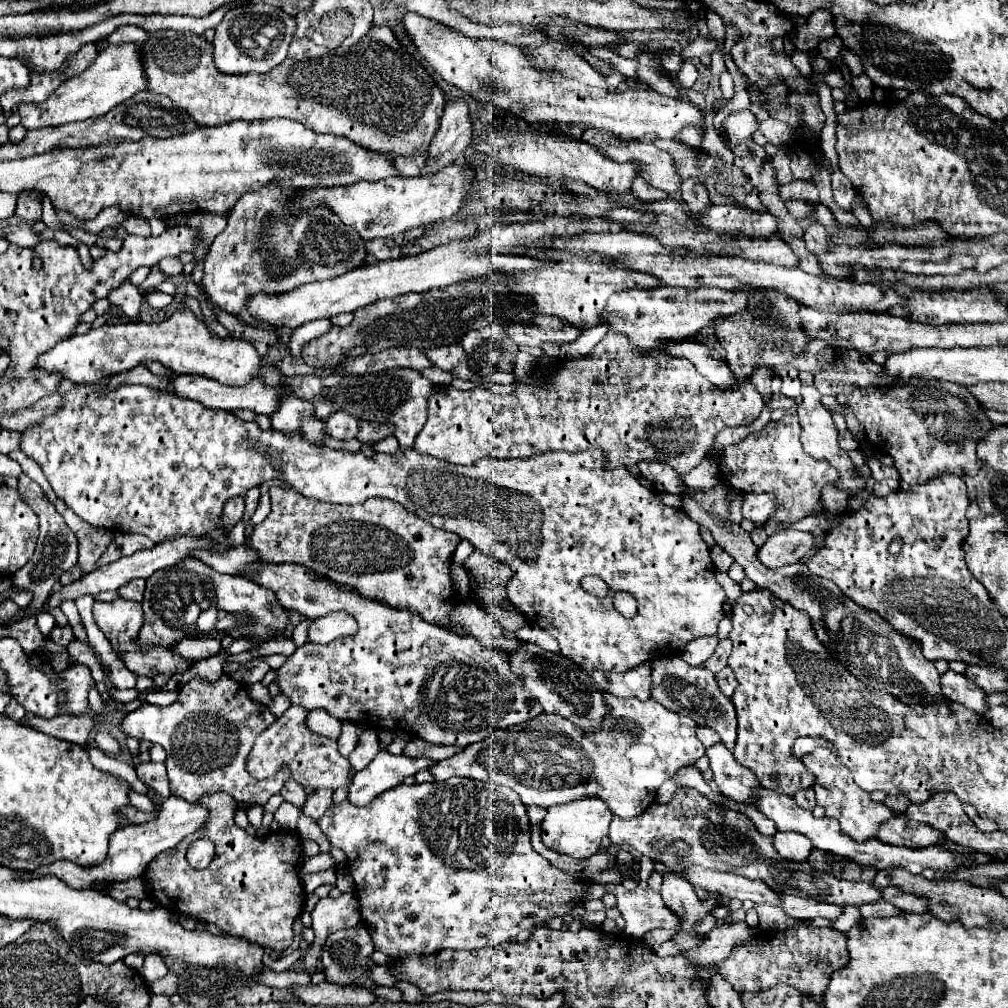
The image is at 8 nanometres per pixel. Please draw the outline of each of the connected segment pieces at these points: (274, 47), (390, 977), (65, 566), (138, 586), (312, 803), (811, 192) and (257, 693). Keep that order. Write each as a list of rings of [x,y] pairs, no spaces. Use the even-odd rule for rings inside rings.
[[[245,7],[229,9],[223,21],[215,29],[213,59],[219,71],[241,75],[241,73],[267,73],[287,57],[287,47],[293,41],[295,21],[291,15],[283,15],[271,7],[271,15],[249,13]]]
[[[375,965],[371,967],[371,977],[377,985],[383,985],[383,987],[393,987],[399,979],[395,977],[395,973],[391,971],[391,967],[383,967],[383,965]]]
[[[23,473],[23,477],[19,479],[19,495],[21,495],[21,499],[37,513],[41,533],[39,533],[39,539],[37,539],[35,555],[27,561],[25,567],[21,567],[21,569],[13,575],[13,585],[19,587],[19,589],[31,591],[31,593],[33,593],[33,599],[37,599],[39,605],[45,605],[45,601],[47,601],[47,597],[51,595],[53,585],[57,583],[57,579],[61,577],[61,573],[69,571],[69,569],[75,567],[75,563],[77,563],[77,539],[75,539],[73,531],[65,525],[63,517],[57,513],[55,505],[45,497],[43,489],[41,489],[33,479],[29,479],[25,473]]]
[[[137,579],[137,581],[129,581],[127,585],[119,587],[117,593],[123,599],[131,599],[131,601],[141,601],[143,599],[143,591],[145,591],[145,579]]]
[[[317,789],[305,803],[303,807],[303,813],[307,817],[311,817],[313,821],[319,821],[319,817],[323,817],[323,813],[331,807],[331,795],[333,791],[331,789]]]
[[[809,179],[809,181],[795,181],[791,185],[781,185],[779,187],[779,195],[781,199],[789,199],[789,197],[799,197],[807,203],[813,203],[813,201],[819,201],[819,191],[815,187],[815,183]]]
[[[263,683],[249,685],[247,691],[249,691],[251,699],[255,699],[255,701],[259,701],[259,703],[263,703],[263,705],[269,705],[269,701],[271,701],[271,693],[269,693],[269,689],[267,689]]]

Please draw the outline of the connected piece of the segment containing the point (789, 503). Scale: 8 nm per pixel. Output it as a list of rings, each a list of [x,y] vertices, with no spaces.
[[[791,419],[789,423],[787,421],[769,421],[763,427],[763,431],[755,431],[749,437],[745,437],[743,441],[723,449],[719,475],[731,491],[737,491],[737,493],[767,493],[767,495],[775,497],[775,503],[777,503],[775,511],[769,515],[769,521],[765,525],[767,535],[775,535],[775,533],[783,531],[781,525],[797,523],[797,521],[801,521],[809,515],[825,511],[823,499],[821,499],[821,489],[823,487],[833,487],[833,483],[839,481],[839,471],[829,461],[819,461],[819,459],[811,457],[809,453],[803,453],[801,431],[803,429],[795,419]]]

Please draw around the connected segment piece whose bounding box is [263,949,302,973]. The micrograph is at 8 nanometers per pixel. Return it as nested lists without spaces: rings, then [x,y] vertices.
[[[298,949],[281,959],[272,960],[269,958],[269,955],[265,953],[263,955],[263,963],[265,963],[267,967],[279,973],[288,970],[292,964],[300,958],[301,955],[302,951]]]

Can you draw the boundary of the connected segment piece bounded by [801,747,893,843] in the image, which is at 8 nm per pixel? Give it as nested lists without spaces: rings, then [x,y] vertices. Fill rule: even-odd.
[[[817,747],[815,751],[807,753],[803,759],[803,765],[815,773],[815,785],[813,791],[817,793],[817,805],[825,809],[827,817],[833,817],[839,821],[843,833],[847,833],[851,839],[863,843],[869,839],[875,839],[879,825],[883,821],[889,821],[893,817],[893,811],[885,807],[885,803],[877,803],[871,799],[871,793],[859,789],[851,777],[851,771],[835,757],[835,753],[827,747]]]

